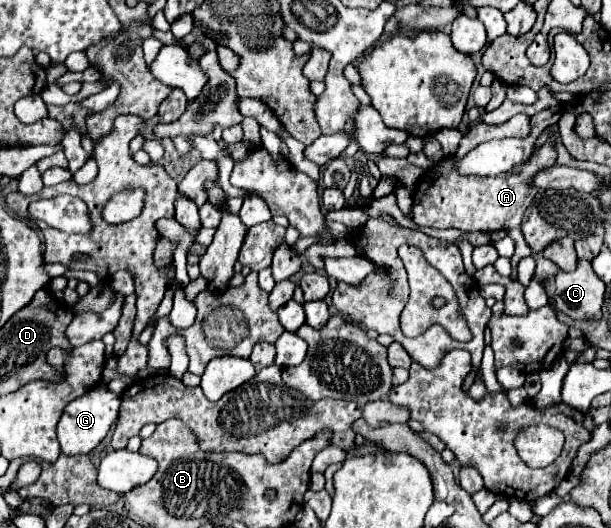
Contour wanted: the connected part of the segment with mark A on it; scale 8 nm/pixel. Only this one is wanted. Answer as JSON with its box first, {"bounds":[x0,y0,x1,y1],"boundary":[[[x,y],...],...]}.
{"bounds":[413,141,557,231],"boundary":[[[545,141],[541,149],[535,147],[535,153],[525,167],[513,169],[511,173],[499,177],[457,175],[451,167],[451,159],[443,159],[439,169],[429,171],[429,177],[425,177],[417,185],[413,203],[413,221],[423,227],[435,227],[435,229],[457,227],[461,231],[497,231],[497,229],[507,231],[519,227],[523,211],[527,209],[527,205],[535,195],[535,191],[529,189],[533,175],[541,169],[555,165],[555,161],[557,161],[557,149],[553,141]]]}

